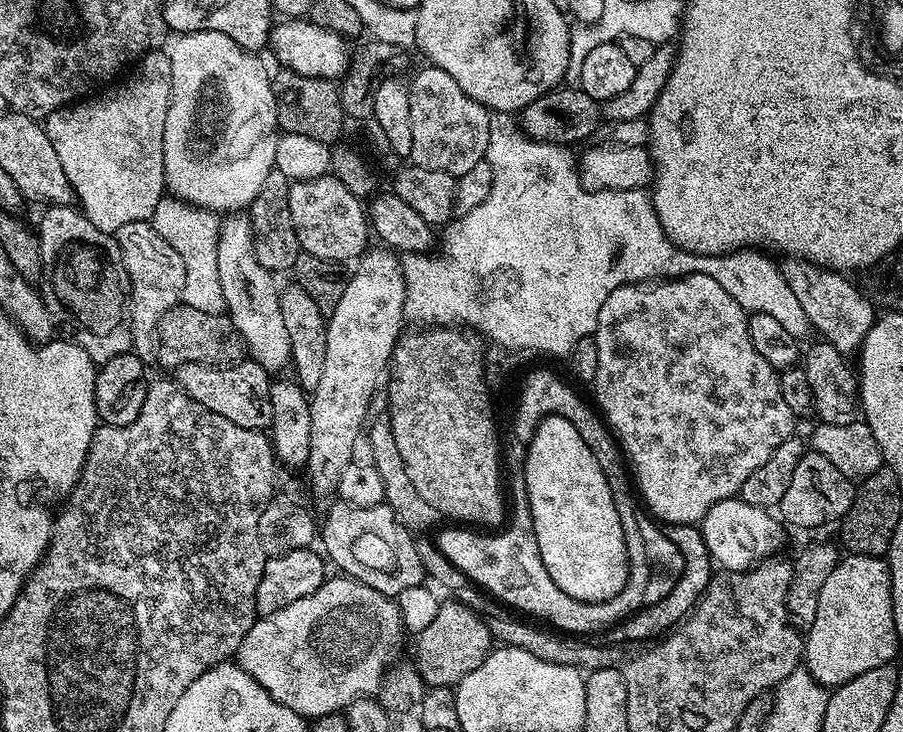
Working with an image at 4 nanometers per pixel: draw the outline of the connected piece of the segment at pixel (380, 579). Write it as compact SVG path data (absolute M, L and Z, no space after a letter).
M336 502L324 516L318 528L322 552L329 561L337 564L341 573L353 576L374 590L393 598L410 586L425 583L426 575L416 549L417 541L388 503L369 508L352 508Z

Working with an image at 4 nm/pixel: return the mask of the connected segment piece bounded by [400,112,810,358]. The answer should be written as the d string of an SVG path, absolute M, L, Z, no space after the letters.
M492 112L490 115L490 142L484 155L484 159L490 162L490 170L494 170L494 186L490 188L490 198L482 202L482 206L474 206L474 210L463 213L459 218L453 219L451 223L443 229L442 244L444 240L444 256L437 254L428 255L422 252L407 253L401 259L400 269L404 275L404 319L414 323L416 326L467 326L473 328L475 332L483 336L485 341L493 345L517 354L524 352L541 352L544 356L563 356L567 357L571 353L572 347L580 338L593 335L598 322L598 310L602 310L602 302L618 290L618 286L627 284L639 284L649 280L659 280L661 278L679 278L690 274L706 274L706 278L714 278L738 306L742 306L744 311L751 314L770 314L770 318L778 318L778 323L790 334L798 338L804 338L810 332L810 325L806 318L806 310L802 310L802 305L794 295L794 290L790 290L790 285L786 283L786 278L782 278L782 270L779 263L771 255L765 254L760 250L751 248L741 248L738 252L727 252L721 256L703 256L682 250L662 230L662 222L658 222L658 214L652 205L651 195L647 191L639 188L631 188L625 192L591 192L582 186L580 173L578 171L578 160L575 155L571 156L569 149L562 144L551 144L530 138L524 129L520 127L517 117L506 112Z

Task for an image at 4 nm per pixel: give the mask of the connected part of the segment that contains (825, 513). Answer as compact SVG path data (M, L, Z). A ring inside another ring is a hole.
M805 451L802 462L794 469L790 486L782 494L778 505L778 516L785 525L793 524L796 528L820 528L823 524L835 525L843 520L854 502L856 484L846 474L840 473L822 454Z

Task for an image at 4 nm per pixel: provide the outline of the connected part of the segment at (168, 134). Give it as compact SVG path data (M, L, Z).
M185 32L167 49L172 75L170 110L166 110L164 131L164 182L179 200L211 208L217 214L232 214L254 202L262 182L276 167L274 150L278 139L273 77L268 76L261 58L247 52L234 38L217 32Z

